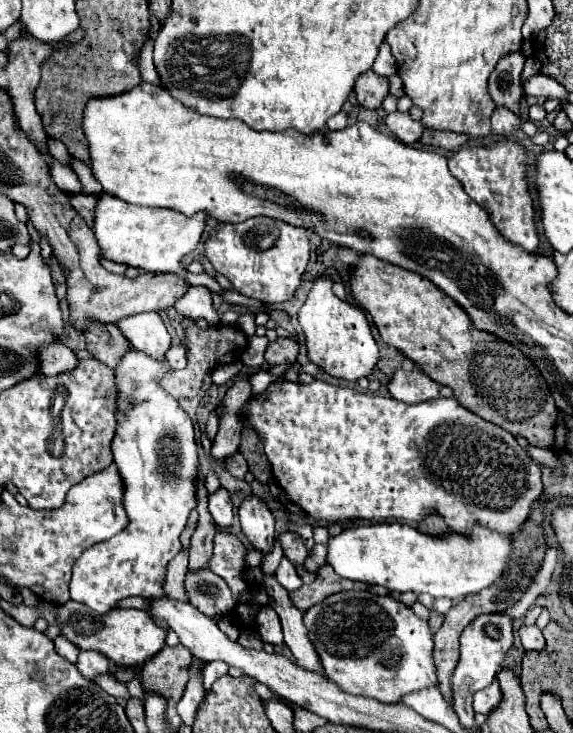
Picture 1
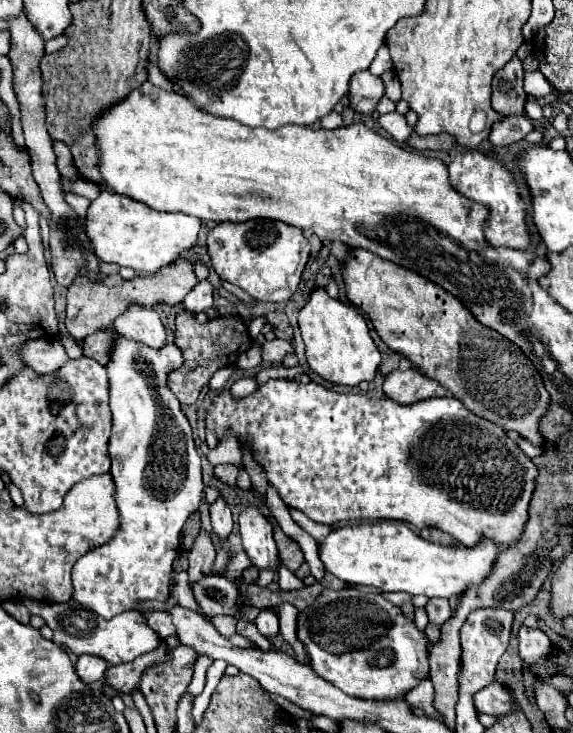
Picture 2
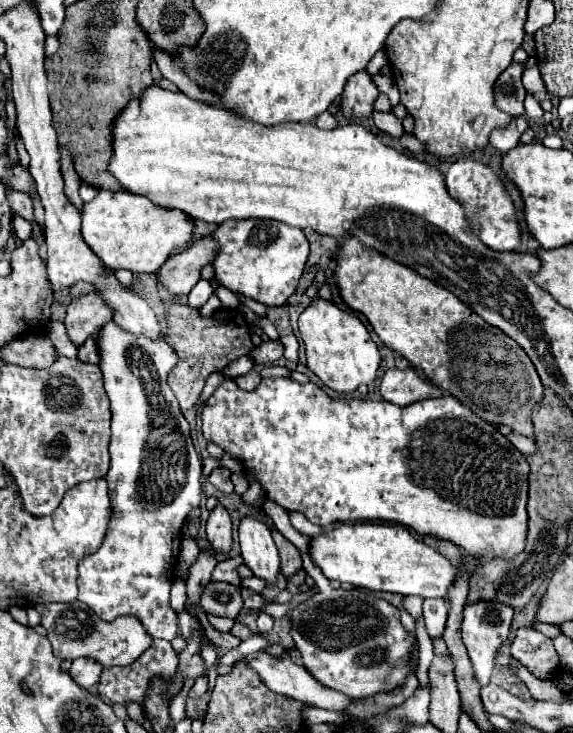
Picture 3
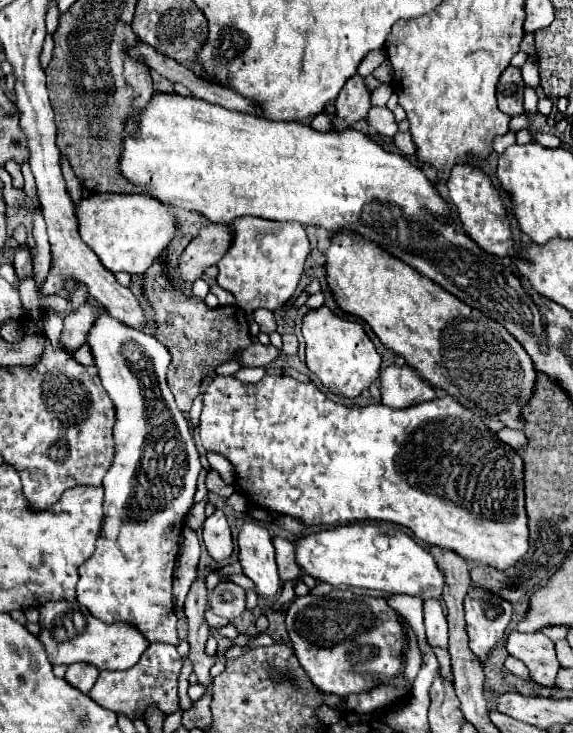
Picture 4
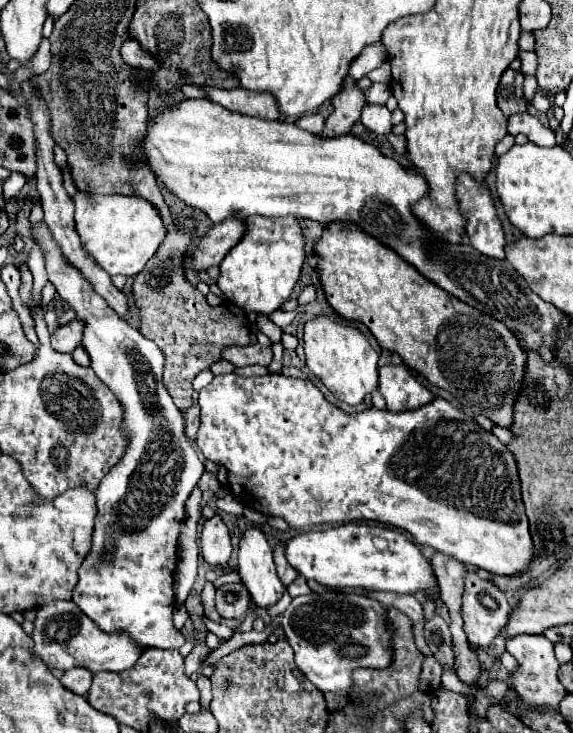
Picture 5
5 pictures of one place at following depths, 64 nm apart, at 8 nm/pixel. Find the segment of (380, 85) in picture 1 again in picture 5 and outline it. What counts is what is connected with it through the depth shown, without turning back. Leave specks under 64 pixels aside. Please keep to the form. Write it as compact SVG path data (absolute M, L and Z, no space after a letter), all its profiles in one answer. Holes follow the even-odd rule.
M346 78L342 92L338 92L338 94L332 98L334 112L326 118L326 128L324 128L322 136L328 136L328 138L330 138L330 136L340 136L340 134L350 132L352 124L354 124L356 120L360 120L362 108L364 108L366 104L368 104L368 102L366 102L364 90L358 88L356 80Z

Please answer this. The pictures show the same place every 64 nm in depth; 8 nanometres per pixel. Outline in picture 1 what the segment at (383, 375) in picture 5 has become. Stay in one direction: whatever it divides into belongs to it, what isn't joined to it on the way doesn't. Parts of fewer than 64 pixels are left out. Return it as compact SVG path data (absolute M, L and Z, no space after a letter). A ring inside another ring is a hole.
M398 370L392 376L388 390L390 390L392 398L406 402L406 404L418 404L418 402L442 398L442 396L450 398L454 394L452 388L434 382L422 370L414 370L410 374L406 374L404 370Z

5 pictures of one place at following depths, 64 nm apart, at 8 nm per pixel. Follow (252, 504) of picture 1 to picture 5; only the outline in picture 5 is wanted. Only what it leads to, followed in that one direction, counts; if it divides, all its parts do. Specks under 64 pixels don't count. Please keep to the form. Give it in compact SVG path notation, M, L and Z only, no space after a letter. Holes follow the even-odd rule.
M256 526L246 528L240 538L238 574L242 576L256 606L270 608L282 596L284 586L276 576L272 548L264 532Z

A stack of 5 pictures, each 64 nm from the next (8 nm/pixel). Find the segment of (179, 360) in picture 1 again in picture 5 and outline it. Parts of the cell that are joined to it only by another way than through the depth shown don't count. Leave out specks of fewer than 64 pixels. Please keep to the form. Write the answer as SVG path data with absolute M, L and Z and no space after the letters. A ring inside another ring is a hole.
M32 224L34 240L40 240L46 252L46 270L48 278L56 286L60 298L68 302L72 310L76 310L78 318L84 322L84 338L82 346L90 354L90 366L96 376L110 388L110 392L120 400L122 406L122 432L126 436L126 450L122 460L110 468L110 472L102 478L96 500L98 500L98 516L96 528L92 536L92 550L84 558L78 570L78 584L74 588L72 600L80 606L80 610L92 618L104 632L126 632L130 634L142 648L180 648L184 644L184 636L174 628L172 610L174 610L174 568L176 568L176 552L178 552L178 534L180 522L184 518L184 506L190 498L194 486L204 474L204 464L200 462L192 440L186 436L186 420L182 412L172 402L172 396L164 388L162 370L164 370L164 352L156 348L152 340L142 336L136 328L128 326L126 320L116 316L112 308L100 298L86 278L72 266L68 266L66 258L58 250L52 240L46 224Z

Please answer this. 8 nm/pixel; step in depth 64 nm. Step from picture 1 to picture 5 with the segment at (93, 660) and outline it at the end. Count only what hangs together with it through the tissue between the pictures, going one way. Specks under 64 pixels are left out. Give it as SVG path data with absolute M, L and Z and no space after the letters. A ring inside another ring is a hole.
M72 668L72 670L68 670L68 672L64 672L64 676L60 678L60 682L68 688L68 690L72 690L72 692L76 692L76 694L80 694L80 696L86 696L88 694L88 688L90 688L90 684L92 684L92 672L88 672L86 668Z

